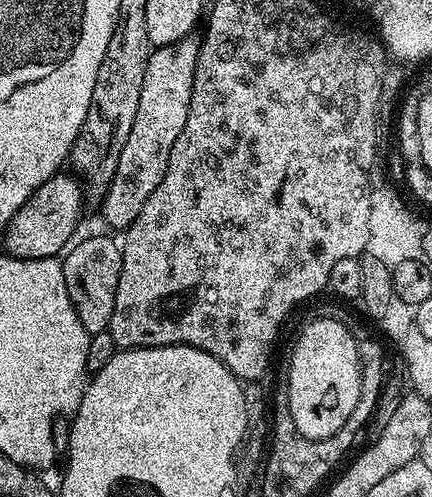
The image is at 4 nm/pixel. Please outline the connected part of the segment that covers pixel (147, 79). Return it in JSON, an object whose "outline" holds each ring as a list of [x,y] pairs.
{"outline":[[[190,34],[184,36],[179,42],[162,48],[153,48],[150,51],[147,75],[143,77],[143,90],[139,94],[139,110],[135,114],[135,122],[131,126],[131,134],[127,134],[123,154],[119,154],[119,166],[115,166],[115,178],[111,178],[108,188],[103,192],[105,201],[101,204],[101,216],[113,228],[118,228],[118,230],[129,228],[131,222],[139,218],[139,210],[143,210],[143,202],[151,198],[155,186],[163,182],[163,174],[167,174],[171,146],[175,146],[175,138],[179,138],[183,125],[187,122],[187,110],[191,106],[191,90],[200,49],[198,37]]]}

